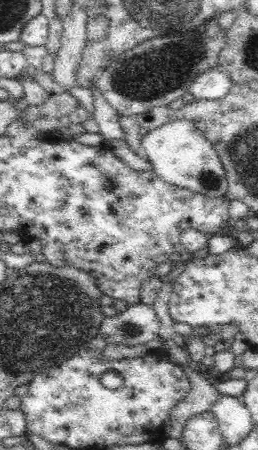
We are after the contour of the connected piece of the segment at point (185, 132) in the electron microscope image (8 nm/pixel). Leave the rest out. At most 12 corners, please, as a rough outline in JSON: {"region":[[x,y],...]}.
{"region":[[177,118],[142,137],[165,182],[211,198],[228,191],[213,145]]}

